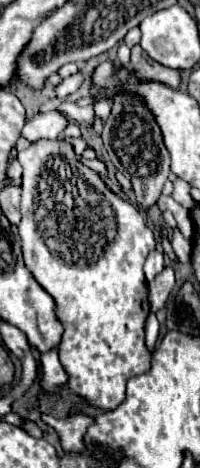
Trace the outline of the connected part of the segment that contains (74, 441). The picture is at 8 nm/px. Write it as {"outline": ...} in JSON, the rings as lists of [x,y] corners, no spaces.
{"outline":[[[48,414],[42,416],[46,424],[50,424],[62,440],[62,448],[70,452],[82,452],[84,450],[84,434],[88,424],[92,424],[90,416],[84,414],[70,414],[68,418],[52,418]]]}

